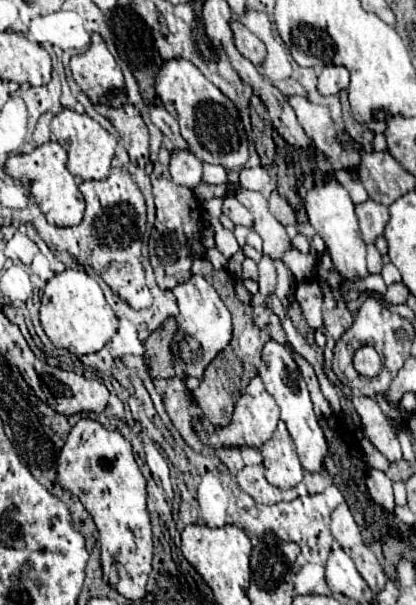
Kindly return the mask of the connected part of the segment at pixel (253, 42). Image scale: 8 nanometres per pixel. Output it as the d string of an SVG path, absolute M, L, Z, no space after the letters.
M232 22L232 32L234 32L234 44L236 44L238 52L244 58L248 58L256 68L260 68L262 62L264 62L264 58L266 58L266 46L264 46L264 42L258 36L254 36L240 22Z

